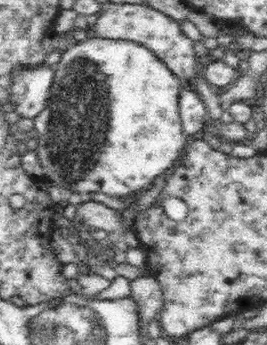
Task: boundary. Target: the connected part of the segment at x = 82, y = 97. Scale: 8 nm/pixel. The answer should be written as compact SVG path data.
M86 39L62 53L62 60L56 65L55 83L50 90L50 98L46 103L46 108L33 118L33 142L29 146L34 149L34 152L38 152L38 164L41 164L43 180L49 180L67 194L74 192L74 194L81 194L83 197L87 197L89 194L104 194L108 198L119 198L128 205L129 201L135 201L139 194L148 190L160 176L164 176L168 170L180 166L182 156L186 154L186 146L189 144L186 140L188 134L184 132L179 115L178 97L184 83L174 76L152 52L124 40Z

